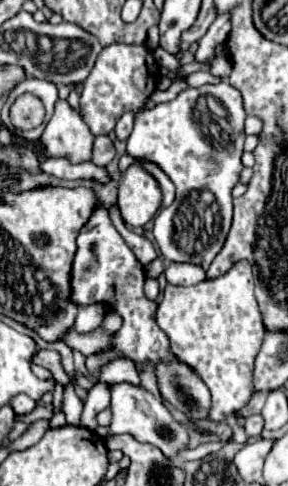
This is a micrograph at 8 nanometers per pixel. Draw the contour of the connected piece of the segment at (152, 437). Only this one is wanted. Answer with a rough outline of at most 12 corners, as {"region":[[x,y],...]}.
{"region":[[111,383],[105,437],[129,433],[165,457],[187,447],[187,431],[145,387]]}

